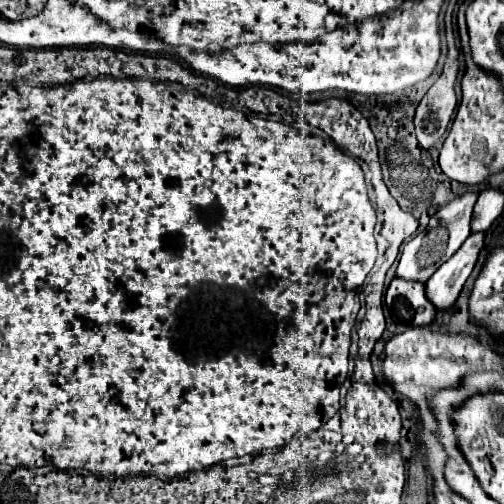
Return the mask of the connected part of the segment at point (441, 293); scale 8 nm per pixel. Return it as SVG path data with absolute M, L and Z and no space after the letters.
M471 232L471 236L463 242L463 248L459 248L459 252L455 252L451 260L441 264L439 272L435 272L431 280L427 280L425 294L435 304L435 308L443 310L455 304L463 284L467 282L477 264L483 242L485 232Z

